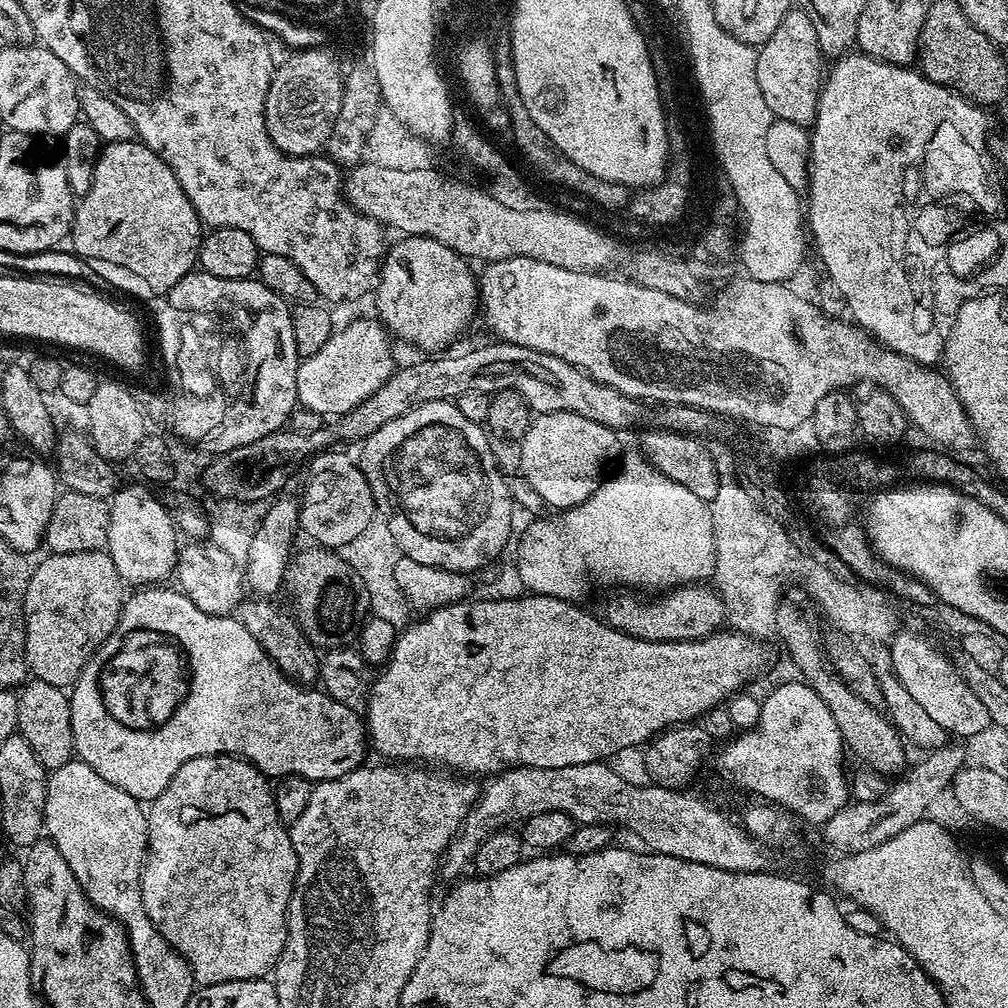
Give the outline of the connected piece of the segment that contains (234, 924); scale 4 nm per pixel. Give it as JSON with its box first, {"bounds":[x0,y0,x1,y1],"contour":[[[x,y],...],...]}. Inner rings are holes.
{"bounds":[140,756,298,986],"contour":[[[199,756],[180,767],[178,774],[174,774],[174,778],[166,786],[166,790],[162,790],[162,794],[151,801],[146,815],[148,818],[148,855],[145,856],[144,868],[140,871],[142,906],[146,906],[146,914],[150,918],[150,922],[154,922],[154,926],[162,934],[162,938],[166,938],[166,942],[170,947],[176,949],[183,956],[184,961],[192,967],[193,981],[197,985],[203,986],[205,984],[221,984],[222,982],[230,982],[231,980],[258,980],[267,977],[275,969],[278,958],[288,941],[288,903],[292,900],[292,887],[296,885],[296,871],[298,870],[298,858],[292,845],[292,838],[289,829],[278,818],[278,810],[274,802],[274,788],[270,783],[269,777],[257,770],[253,764],[248,763],[246,760],[241,760],[238,756]]]}

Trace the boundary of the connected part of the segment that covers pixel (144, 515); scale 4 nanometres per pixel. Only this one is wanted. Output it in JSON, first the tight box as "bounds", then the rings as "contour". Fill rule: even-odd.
{"bounds":[106,483,178,586],"contour":[[[143,483],[132,484],[129,488],[117,487],[114,495],[110,498],[108,513],[110,514],[110,526],[108,527],[108,542],[106,551],[114,562],[114,570],[118,570],[121,581],[131,586],[160,586],[164,580],[173,575],[176,571],[178,559],[178,529],[174,523],[174,516],[171,511],[164,509],[164,504],[151,492],[151,487]]]}

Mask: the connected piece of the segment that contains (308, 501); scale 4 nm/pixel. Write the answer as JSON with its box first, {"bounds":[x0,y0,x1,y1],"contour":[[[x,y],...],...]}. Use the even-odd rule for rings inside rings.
{"bounds":[299,450,376,550],"contour":[[[325,450],[309,461],[299,507],[299,529],[311,541],[316,542],[316,532],[312,528],[324,530],[326,538],[330,538],[332,530],[332,542],[323,546],[329,550],[343,549],[367,528],[371,518],[376,515],[372,492],[368,488],[361,465],[357,461],[355,463],[350,455],[340,451],[344,450]]]}

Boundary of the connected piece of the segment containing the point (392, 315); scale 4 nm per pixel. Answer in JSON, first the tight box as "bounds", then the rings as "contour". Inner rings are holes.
{"bounds":[374,236,479,352],"contour":[[[404,236],[400,241],[390,244],[382,258],[374,288],[379,312],[377,315],[381,323],[391,335],[395,337],[397,335],[400,339],[418,346],[420,350],[426,352],[444,350],[444,342],[428,342],[428,326],[430,330],[434,330],[434,326],[442,322],[444,326],[446,324],[454,326],[454,322],[458,322],[456,326],[460,326],[460,322],[464,322],[464,318],[468,318],[472,313],[472,302],[479,297],[479,283],[467,264],[469,263],[459,252],[426,236]]]}

